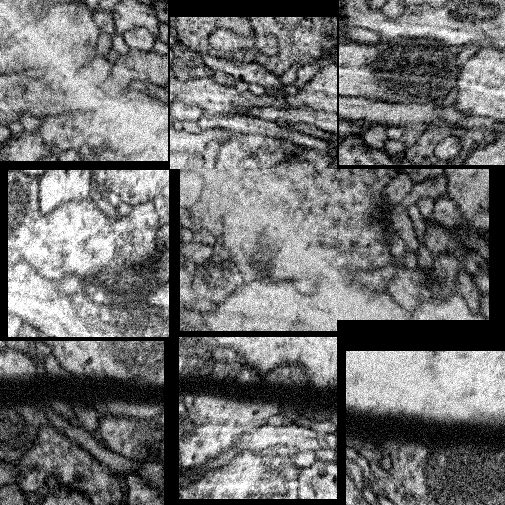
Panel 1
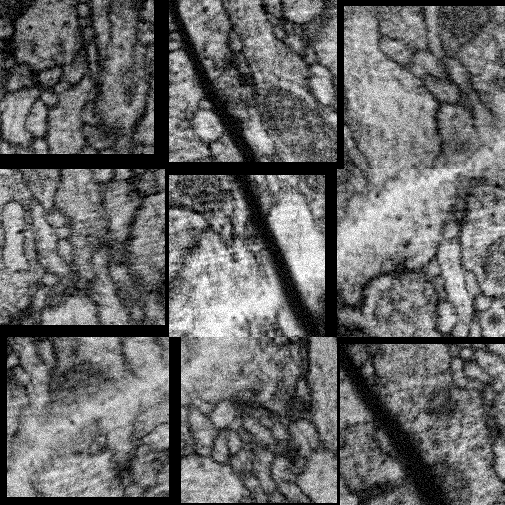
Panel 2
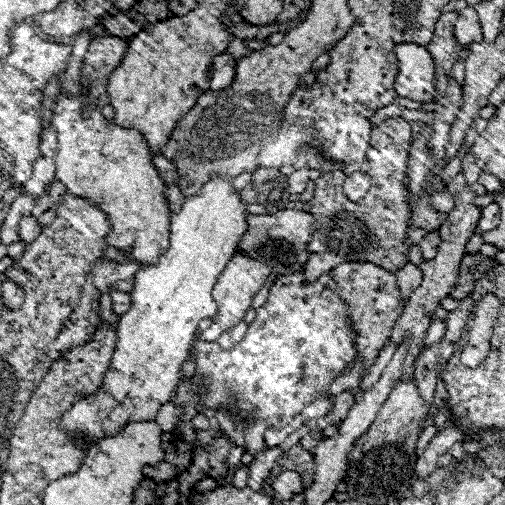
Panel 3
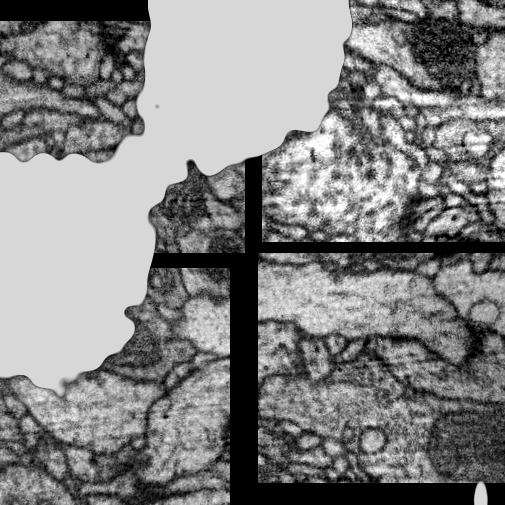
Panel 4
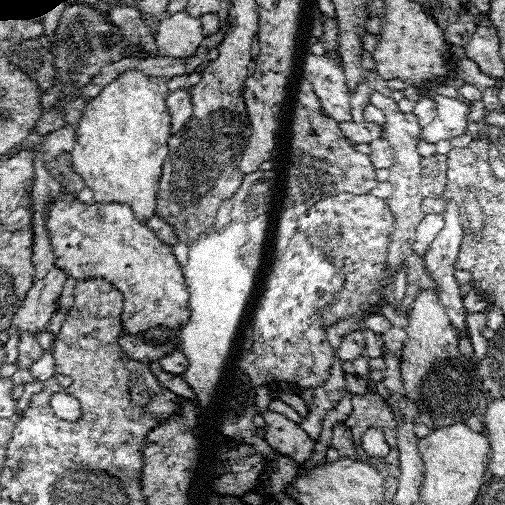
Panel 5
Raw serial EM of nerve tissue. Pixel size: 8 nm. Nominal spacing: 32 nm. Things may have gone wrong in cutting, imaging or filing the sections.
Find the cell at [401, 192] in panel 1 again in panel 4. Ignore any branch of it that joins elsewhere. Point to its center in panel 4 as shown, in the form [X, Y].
[426, 191]

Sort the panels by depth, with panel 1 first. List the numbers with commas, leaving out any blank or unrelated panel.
1, 2, 3, 4, 5

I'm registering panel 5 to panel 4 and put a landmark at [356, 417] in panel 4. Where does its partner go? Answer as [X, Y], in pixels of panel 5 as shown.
[88, 387]

